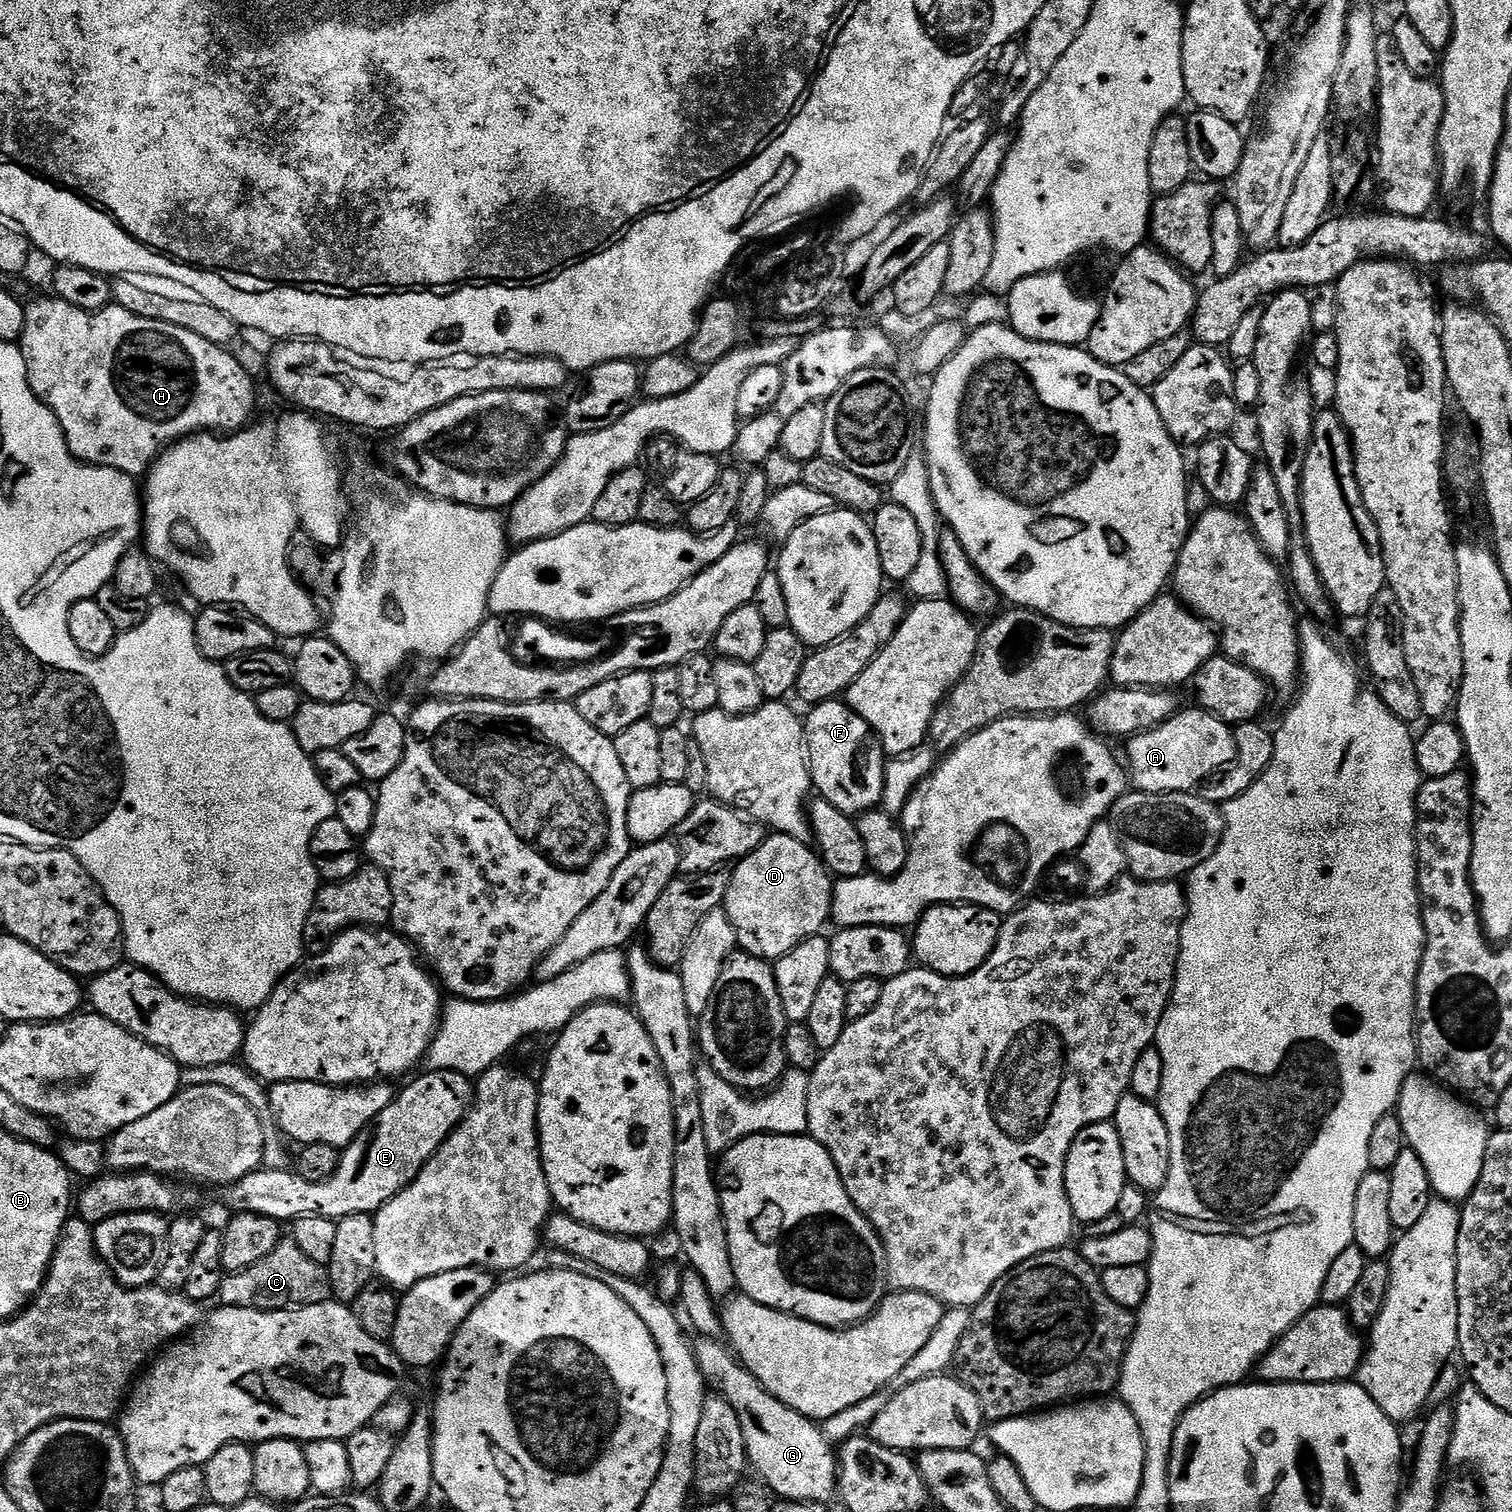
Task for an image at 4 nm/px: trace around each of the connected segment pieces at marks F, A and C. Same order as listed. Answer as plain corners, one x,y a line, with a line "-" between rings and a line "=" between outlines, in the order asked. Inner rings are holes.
839,699
815,705
804,720
804,739
808,749
808,769
812,771
812,787
823,799
829,800
838,810
849,814
871,812
884,799
884,766
886,753
868,723
847,703
=
1191,706
1185,710
1177,711
1166,722
1148,732
1140,732
1131,737
1128,744
1128,760
1126,756
1126,771
1130,777
1130,784
1137,792
1192,792
1199,789
1205,778
1214,774
1218,769
1236,759
1236,733
1233,725
1220,720
1214,714
1204,711
1199,706
=
281,1238
278,1246
254,1266
229,1272
220,1287
219,1303
225,1308
256,1308
259,1312
283,1312
315,1304
327,1304
333,1299
328,1269
302,1254
298,1242

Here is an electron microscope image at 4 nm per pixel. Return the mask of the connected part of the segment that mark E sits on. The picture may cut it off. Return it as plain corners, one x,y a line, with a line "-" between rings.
454,1070
425,1071
423,1075
417,1080
409,1079
409,1084
393,1095
390,1106
386,1106
386,1110
382,1110
378,1118
371,1120
356,1135
354,1142
350,1142
341,1151
338,1170
334,1170
330,1178
322,1182
306,1182
306,1178
302,1178
295,1170
261,1167
223,1189
224,1204
229,1208
229,1213
262,1214
281,1222
291,1222
303,1216
321,1216
339,1222
350,1214
375,1214
382,1205
390,1202
390,1198
394,1198
406,1186
410,1186
410,1182
414,1182
422,1166
430,1162
430,1158
446,1142
448,1135
456,1129
472,1107
474,1084
469,1077

